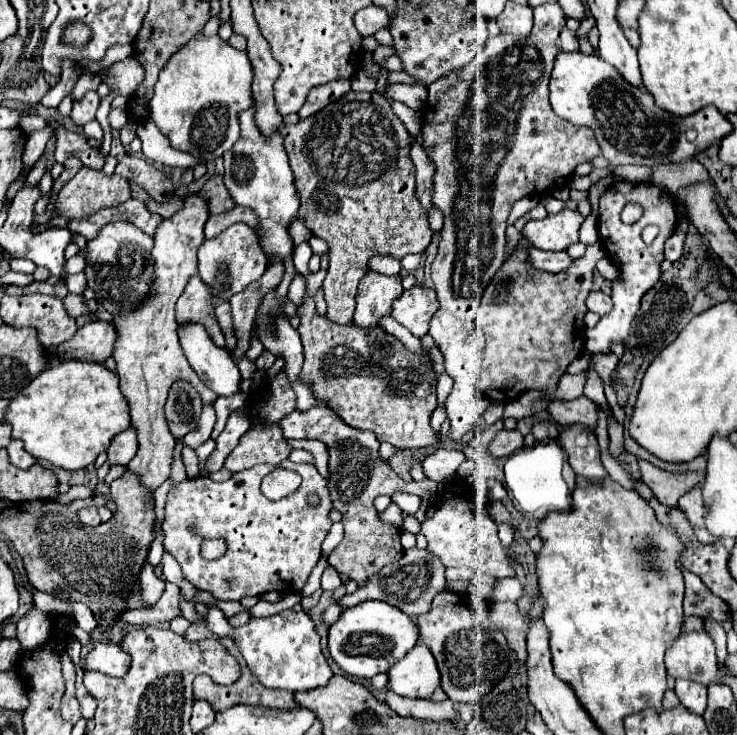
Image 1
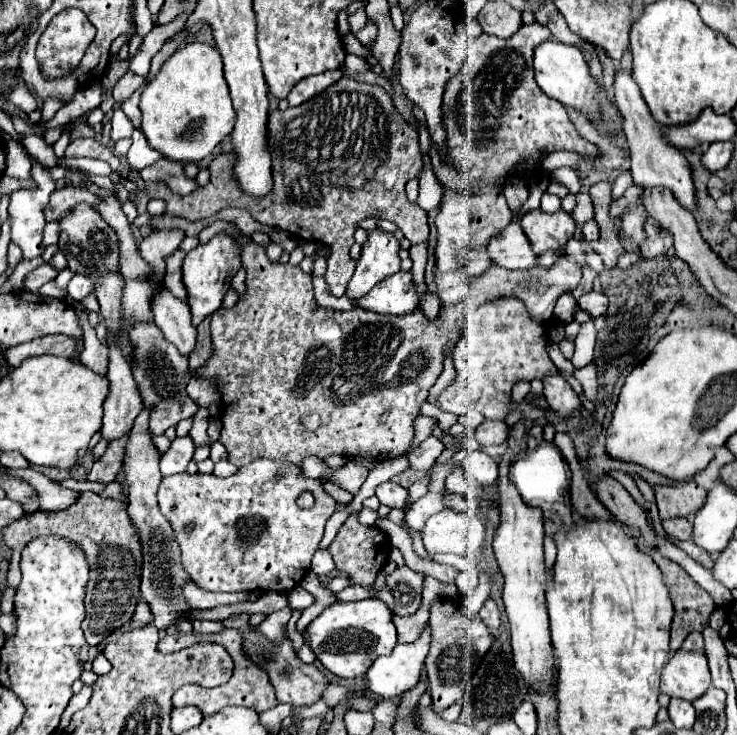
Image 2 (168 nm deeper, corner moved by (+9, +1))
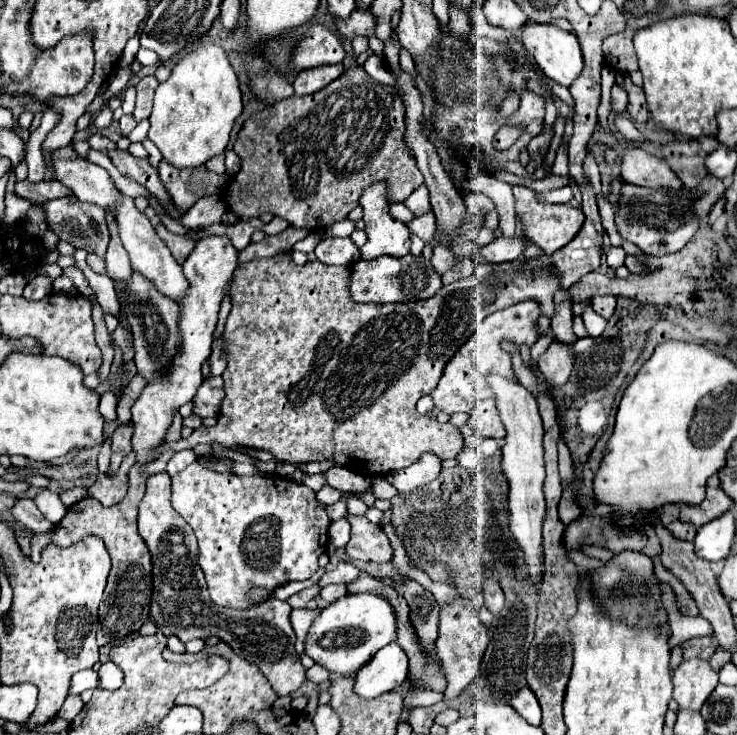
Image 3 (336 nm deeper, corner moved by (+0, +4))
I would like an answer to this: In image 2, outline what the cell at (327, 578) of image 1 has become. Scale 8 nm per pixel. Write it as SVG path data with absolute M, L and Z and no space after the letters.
M318 550L318 552L314 554L310 570L312 570L316 576L326 578L326 576L330 576L330 574L334 572L334 568L336 568L336 566L334 566L334 560L330 558L330 552L328 552L328 550Z

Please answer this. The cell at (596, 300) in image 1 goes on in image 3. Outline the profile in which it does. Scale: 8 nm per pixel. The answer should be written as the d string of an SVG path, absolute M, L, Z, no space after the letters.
M603 295L603 297L593 297L593 309L603 317L603 319L609 319L615 311L615 297L613 295Z

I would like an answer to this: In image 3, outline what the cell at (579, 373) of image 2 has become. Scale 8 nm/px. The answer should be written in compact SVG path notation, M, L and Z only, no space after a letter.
M555 291L555 295L553 295L555 313L551 317L551 331L553 331L553 335L559 341L563 341L563 343L575 343L577 336L573 333L573 329L571 329L571 321L573 321L571 301L567 297L569 297L567 291Z

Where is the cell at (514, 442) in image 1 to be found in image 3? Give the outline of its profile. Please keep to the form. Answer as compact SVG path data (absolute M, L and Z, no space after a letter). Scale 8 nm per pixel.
M485 399L471 409L469 427L479 437L493 437L493 439L503 439L505 437L505 429L503 429L501 417L497 413L495 399Z

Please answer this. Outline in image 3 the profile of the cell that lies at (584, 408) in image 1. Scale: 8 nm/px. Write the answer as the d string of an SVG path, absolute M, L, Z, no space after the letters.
M577 339L575 343L567 345L561 341L553 341L547 351L543 355L539 355L537 365L539 371L543 373L543 377L547 379L547 383L551 387L561 387L563 383L567 383L571 369L573 369L573 359L577 355L577 351L585 351L593 345L593 339Z

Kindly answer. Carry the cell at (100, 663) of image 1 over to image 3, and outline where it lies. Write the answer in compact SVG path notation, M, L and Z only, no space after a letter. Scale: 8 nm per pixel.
M107 661L99 669L99 689L109 689L115 691L123 685L123 671L113 665L113 661Z

